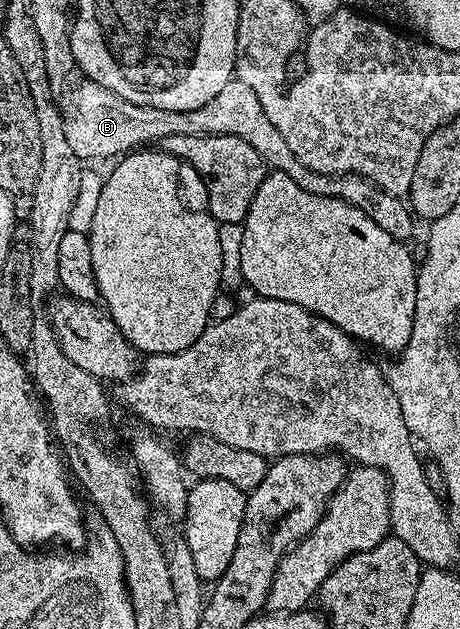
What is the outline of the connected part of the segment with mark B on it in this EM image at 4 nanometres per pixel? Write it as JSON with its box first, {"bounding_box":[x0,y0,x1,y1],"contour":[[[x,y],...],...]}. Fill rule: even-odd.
{"bounding_box":[61,78,417,241],"contour":[[[71,78],[66,81],[66,84],[68,84],[67,89],[63,92],[63,100],[61,96],[61,111],[63,113],[65,139],[69,141],[73,154],[77,154],[77,158],[81,162],[88,162],[87,160],[107,160],[110,156],[119,158],[128,152],[142,149],[144,146],[156,145],[165,138],[173,138],[173,134],[232,136],[233,138],[241,138],[245,142],[249,142],[249,146],[253,146],[253,150],[257,150],[257,154],[261,154],[261,158],[268,169],[289,174],[289,178],[293,178],[293,182],[297,182],[297,186],[301,186],[301,190],[309,190],[309,194],[321,194],[329,198],[344,200],[361,210],[365,210],[365,214],[369,214],[369,218],[373,218],[373,222],[377,222],[377,226],[381,226],[381,230],[385,230],[385,234],[389,234],[398,240],[410,241],[410,236],[415,232],[415,224],[417,225],[416,217],[413,215],[410,207],[400,197],[381,190],[376,184],[360,176],[329,176],[325,173],[317,173],[315,170],[305,166],[297,158],[297,155],[289,150],[288,143],[277,132],[277,127],[269,122],[265,110],[262,109],[261,102],[258,101],[257,94],[245,82],[239,79],[232,78],[220,90],[217,98],[212,98],[210,102],[205,102],[205,106],[197,106],[197,110],[157,110],[155,106],[137,106],[137,102],[129,102],[129,98],[121,98],[121,94],[113,94],[113,90],[105,90],[97,82],[86,78],[75,79]]]}

